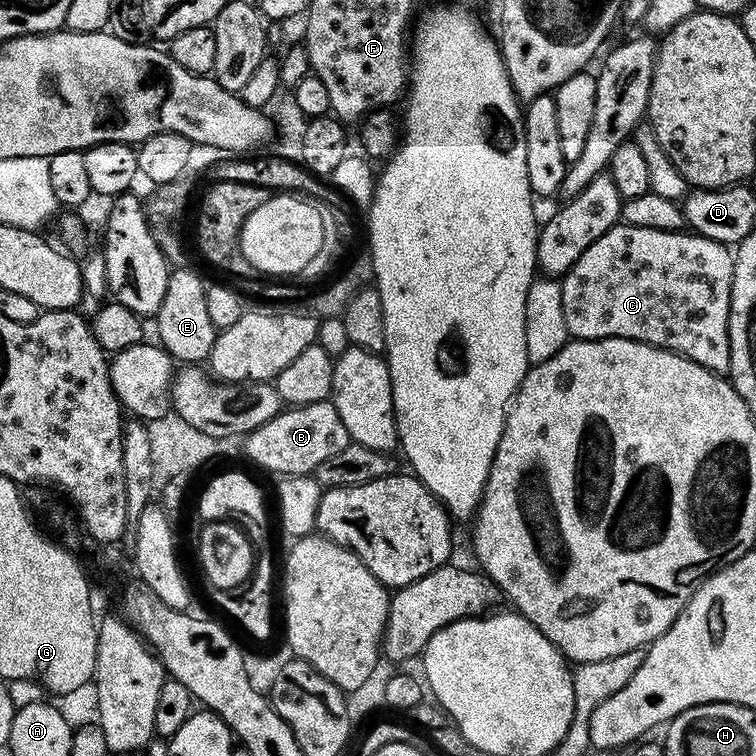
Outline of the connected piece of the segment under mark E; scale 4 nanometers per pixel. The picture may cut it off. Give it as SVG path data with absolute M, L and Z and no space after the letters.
M180 266L168 273L168 285L166 286L166 298L162 298L162 306L156 311L154 323L156 323L156 332L158 343L173 361L179 362L184 366L196 366L201 362L207 361L212 354L212 347L218 335L218 329L214 322L210 322L210 314L206 310L206 294L208 288L204 280L196 272L191 272L188 266Z

